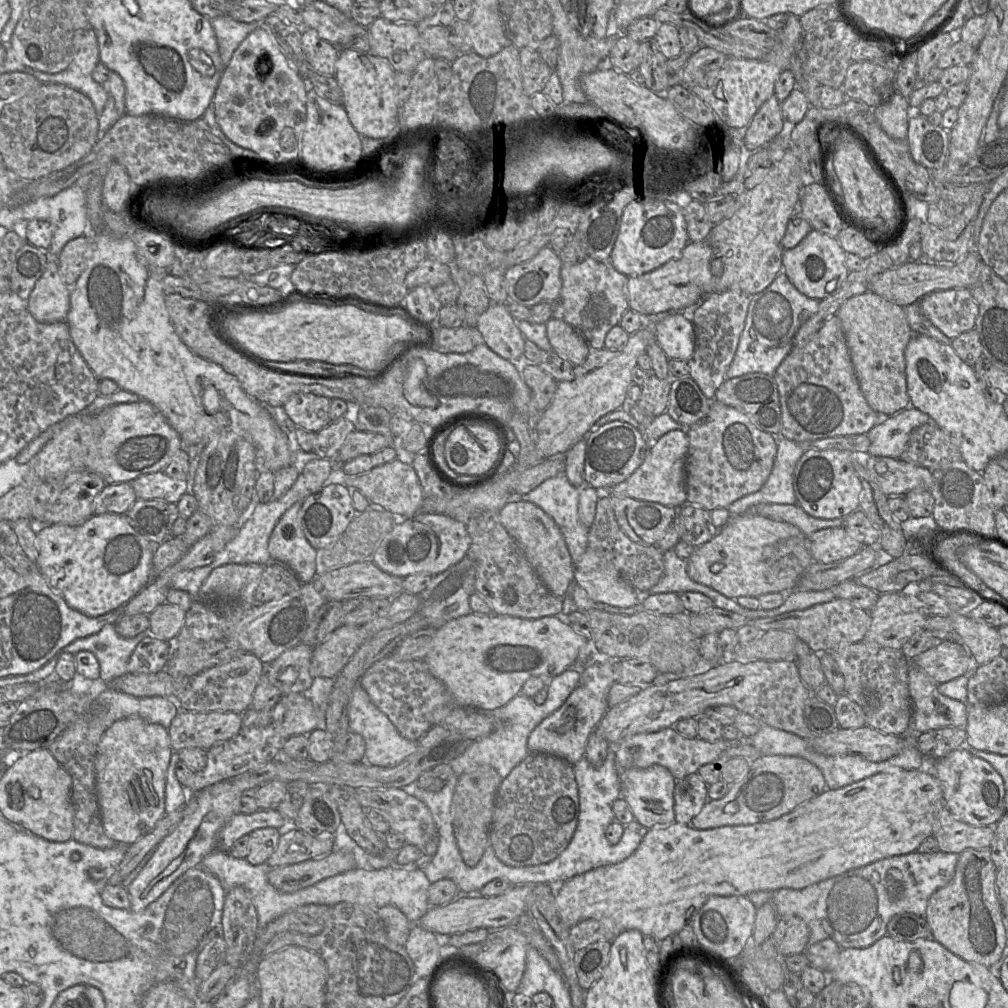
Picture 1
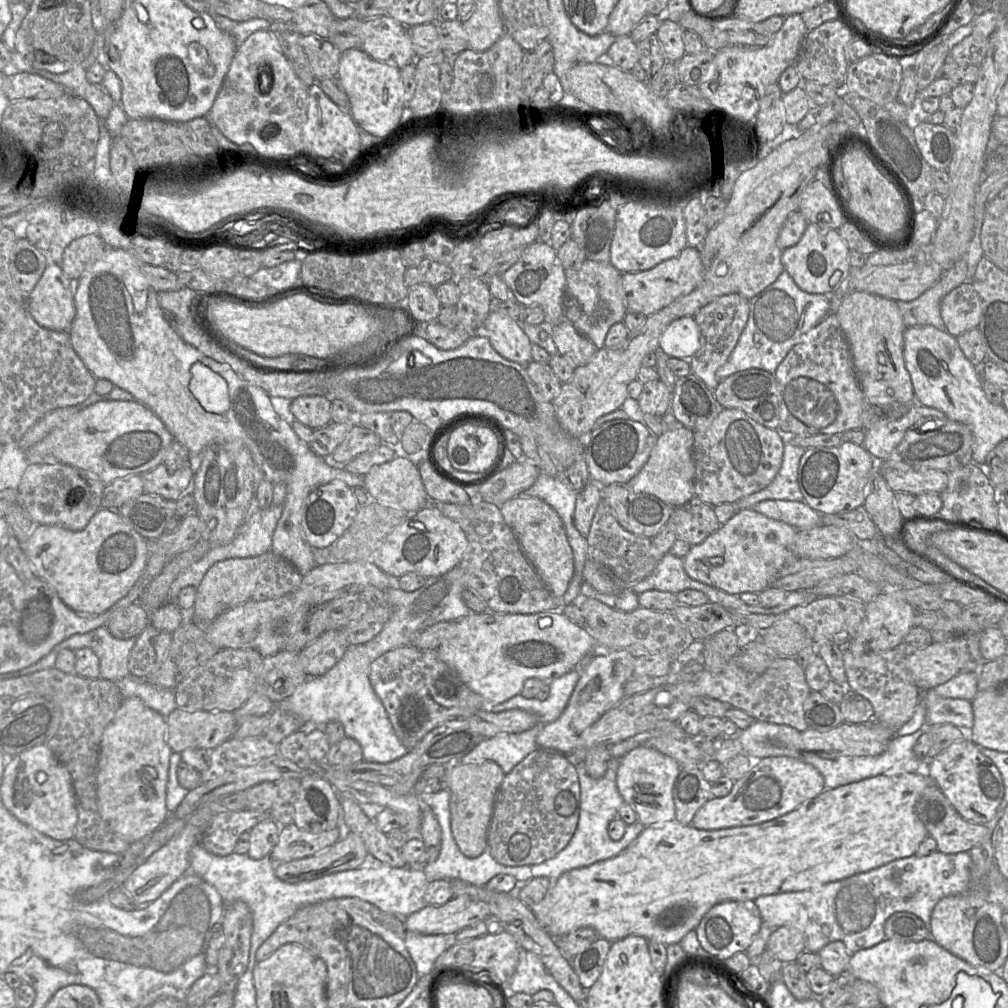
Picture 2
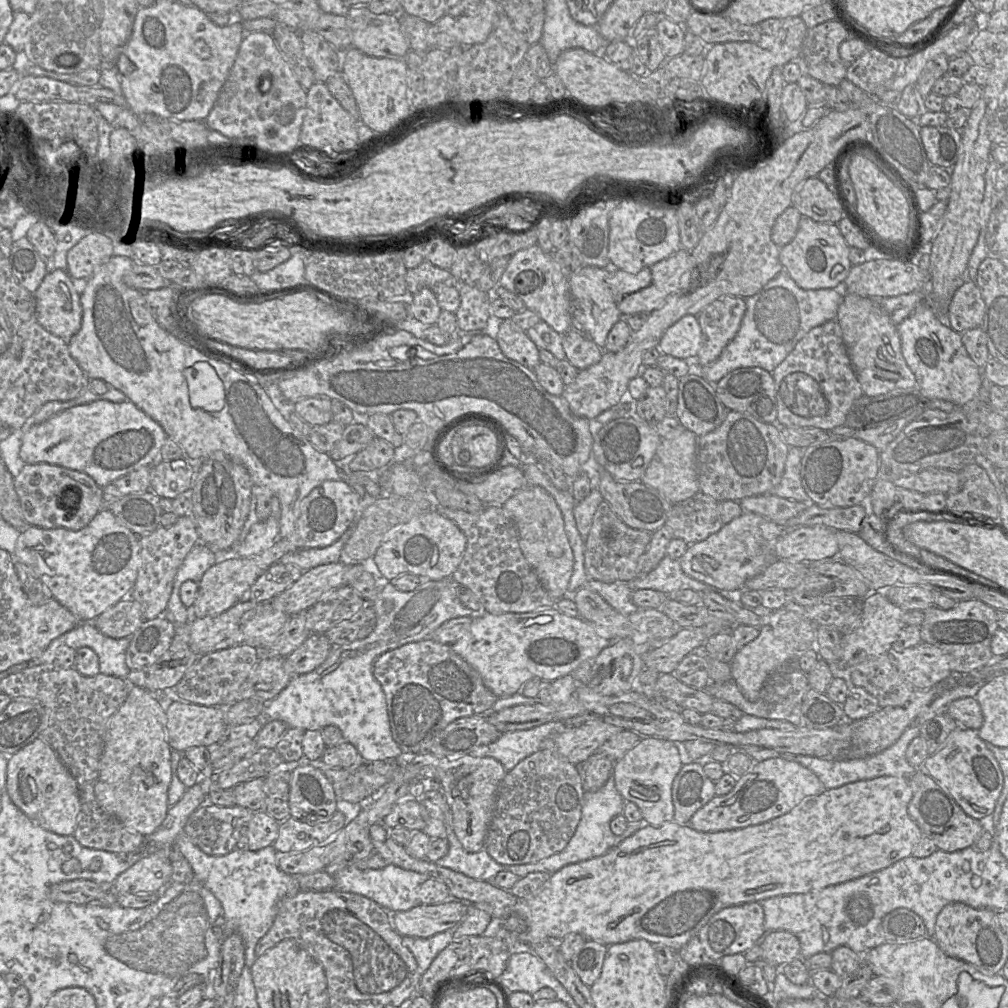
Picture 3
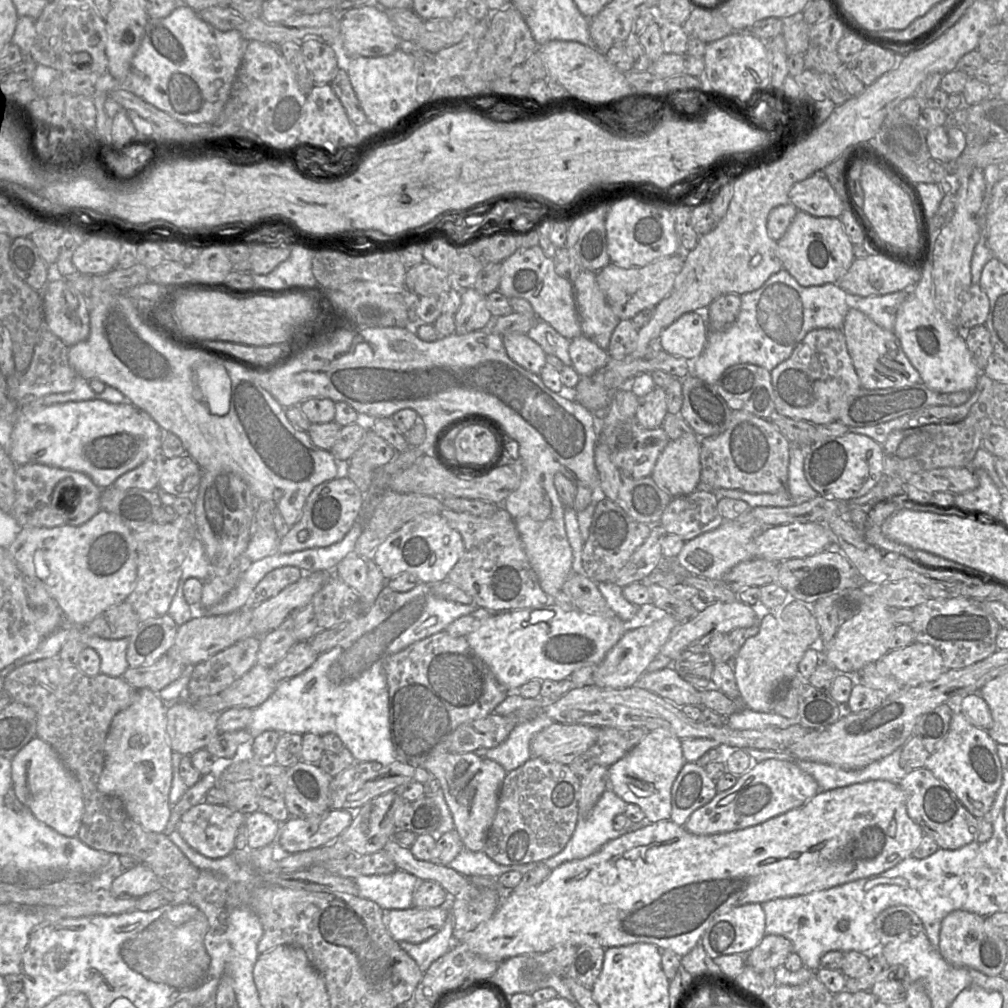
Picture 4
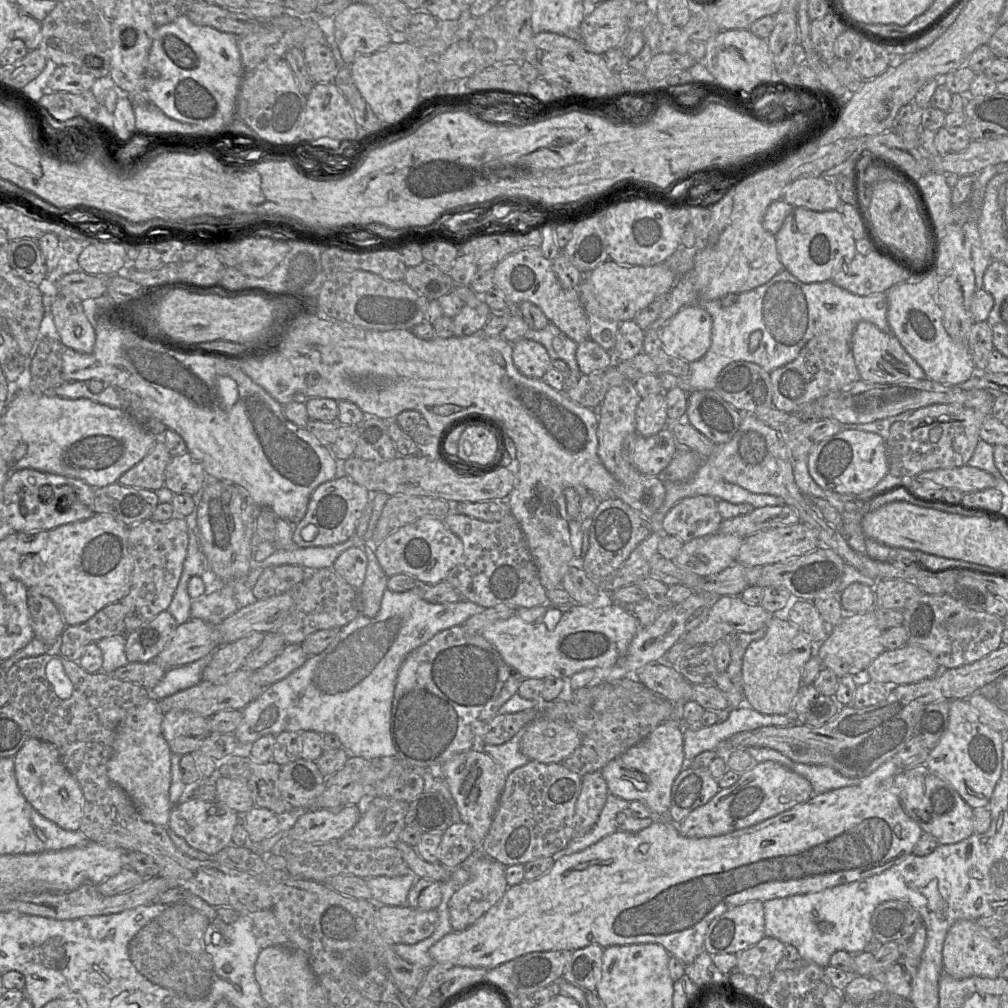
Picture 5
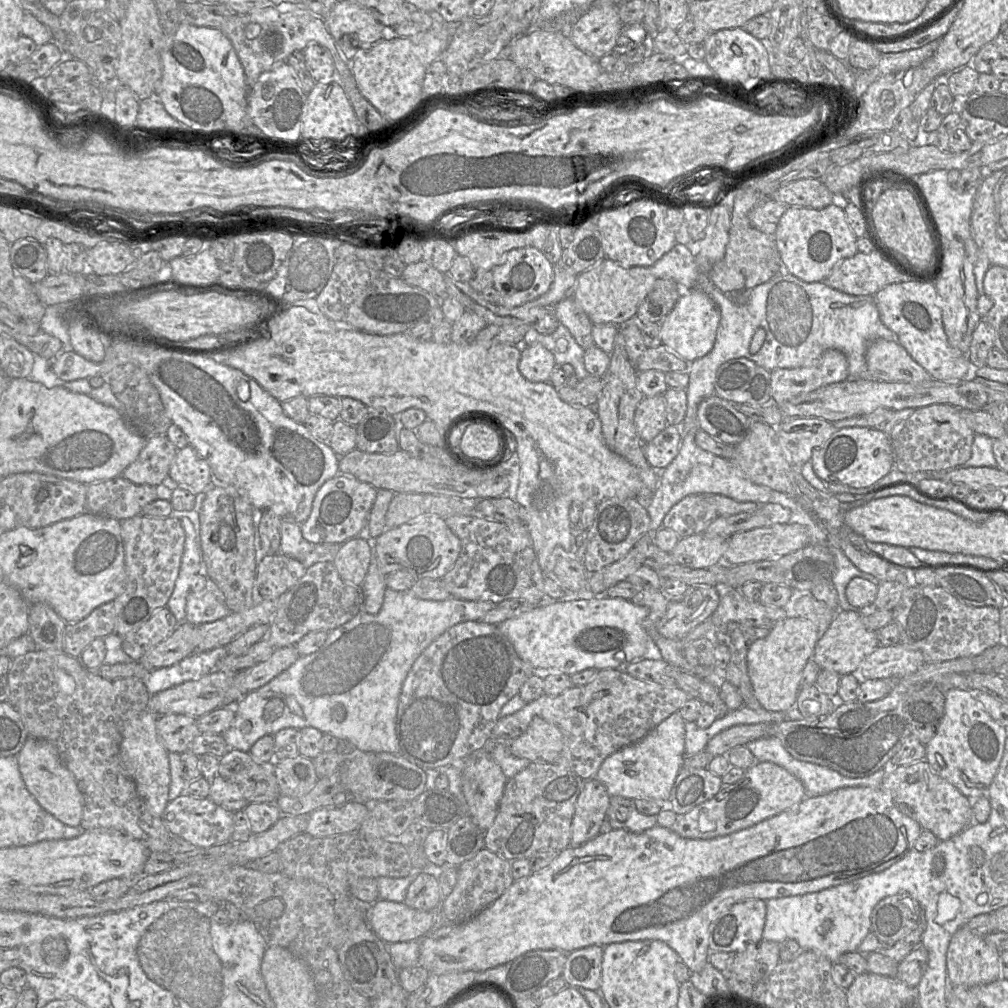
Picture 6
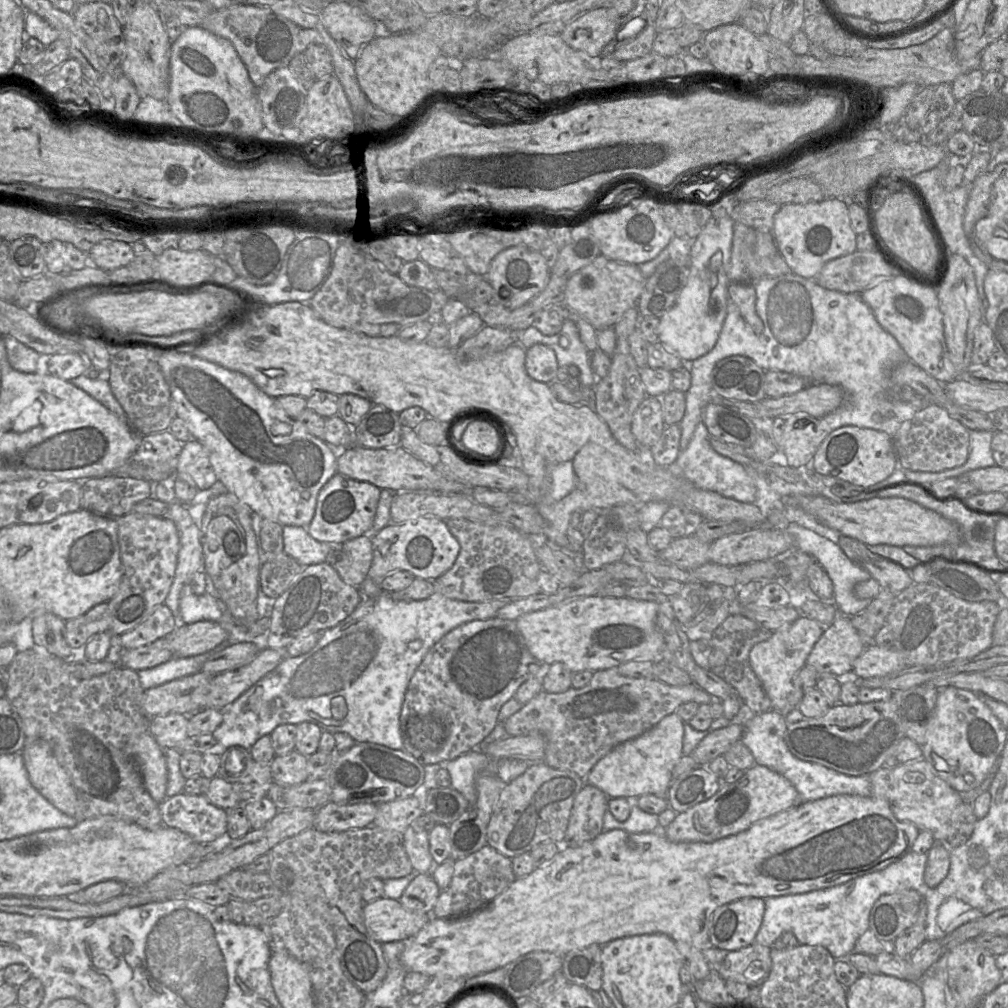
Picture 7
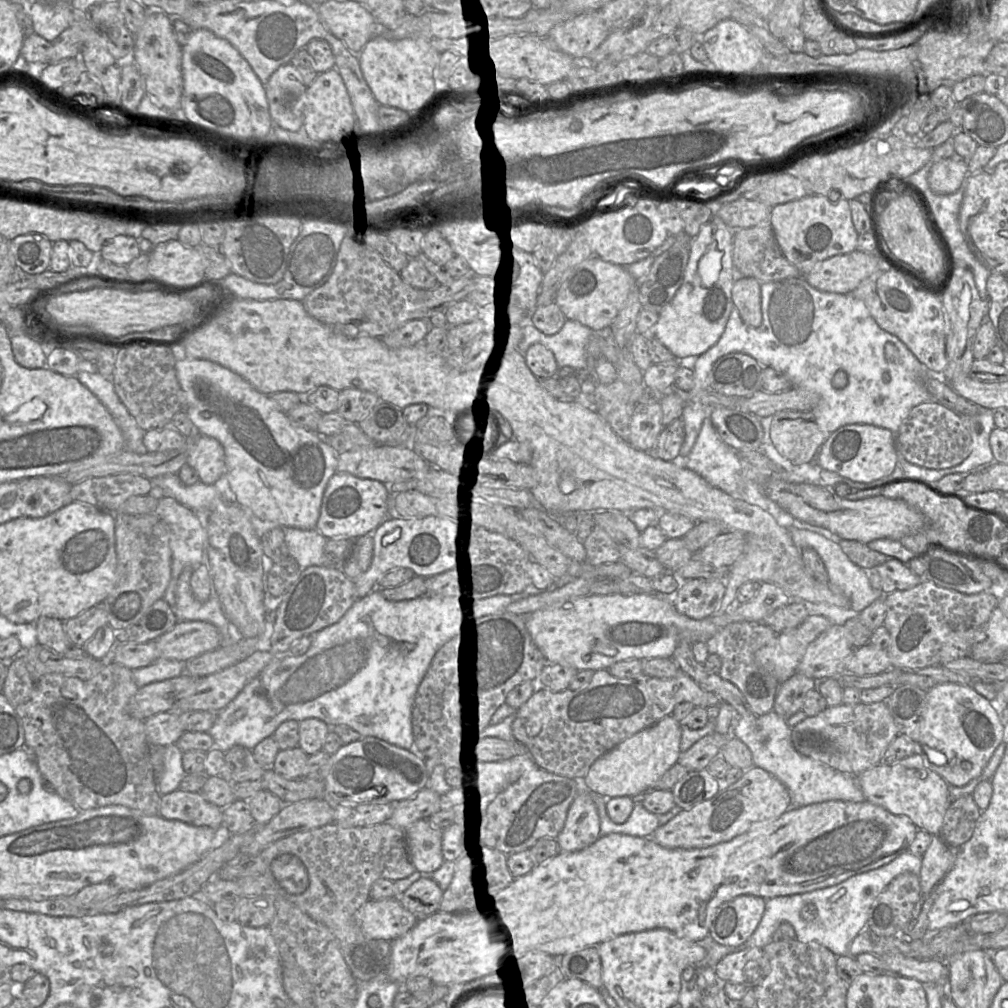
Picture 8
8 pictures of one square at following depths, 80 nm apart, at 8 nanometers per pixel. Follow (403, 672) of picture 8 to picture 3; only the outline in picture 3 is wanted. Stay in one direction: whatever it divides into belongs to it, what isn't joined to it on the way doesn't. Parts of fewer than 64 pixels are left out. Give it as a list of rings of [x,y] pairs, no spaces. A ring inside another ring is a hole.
[[[451,577],[437,581],[425,580],[413,591],[403,592],[391,581],[382,581],[377,598],[367,602],[374,606],[376,612],[377,622],[374,630],[364,639],[342,646],[333,646],[327,659],[318,668],[300,676],[293,676],[287,687],[266,703],[260,719],[263,722],[280,720],[288,728],[298,728],[303,731],[322,731],[327,726],[337,726],[344,740],[355,746],[362,761],[394,760],[399,757],[403,752],[393,739],[386,697],[380,683],[373,675],[373,664],[380,655],[389,650],[430,638],[431,634],[449,619],[481,615],[483,612],[475,612],[462,604],[457,596],[456,585],[457,582]]]

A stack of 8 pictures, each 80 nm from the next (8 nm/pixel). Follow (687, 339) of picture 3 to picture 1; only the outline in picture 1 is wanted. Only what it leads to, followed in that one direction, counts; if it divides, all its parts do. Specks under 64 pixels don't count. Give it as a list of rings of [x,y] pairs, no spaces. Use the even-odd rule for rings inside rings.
[[[687,312],[669,313],[655,325],[655,338],[668,359],[688,361],[695,349],[695,333]]]

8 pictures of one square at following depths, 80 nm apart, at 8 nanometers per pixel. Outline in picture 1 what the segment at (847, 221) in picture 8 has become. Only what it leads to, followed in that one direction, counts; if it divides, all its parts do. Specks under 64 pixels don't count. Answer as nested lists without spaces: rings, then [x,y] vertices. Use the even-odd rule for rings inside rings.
[[[811,229],[798,245],[783,251],[783,272],[800,293],[812,299],[824,300],[835,294],[847,278],[849,270],[845,258],[846,252],[837,238]]]

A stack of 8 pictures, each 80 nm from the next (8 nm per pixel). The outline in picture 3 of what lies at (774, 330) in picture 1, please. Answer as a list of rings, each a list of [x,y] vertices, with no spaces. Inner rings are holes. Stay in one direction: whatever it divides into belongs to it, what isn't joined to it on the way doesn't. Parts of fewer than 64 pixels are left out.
[[[783,268],[755,295],[743,299],[746,301],[746,311],[735,337],[711,364],[701,366],[697,356],[689,361],[688,374],[697,375],[709,383],[716,384],[738,368],[760,367],[773,372],[811,329],[836,319],[843,296],[831,288],[804,290]]]

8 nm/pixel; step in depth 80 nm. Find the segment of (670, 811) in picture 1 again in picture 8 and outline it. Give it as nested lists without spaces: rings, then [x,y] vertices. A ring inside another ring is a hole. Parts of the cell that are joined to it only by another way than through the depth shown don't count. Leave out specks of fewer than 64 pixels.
[[[672,714],[665,716],[599,757],[584,777],[586,785],[605,798],[635,797],[655,789],[663,774],[678,761],[681,736],[682,723]]]

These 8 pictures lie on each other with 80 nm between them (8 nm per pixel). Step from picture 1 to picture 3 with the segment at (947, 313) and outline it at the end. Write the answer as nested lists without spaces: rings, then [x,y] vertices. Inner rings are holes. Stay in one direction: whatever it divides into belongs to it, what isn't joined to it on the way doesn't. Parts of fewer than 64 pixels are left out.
[[[966,281],[954,293],[948,307],[950,327],[958,332],[981,327],[985,302],[975,281]]]

